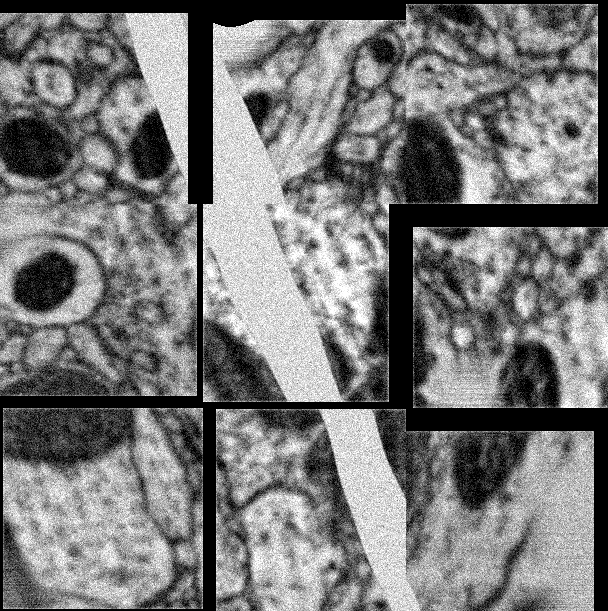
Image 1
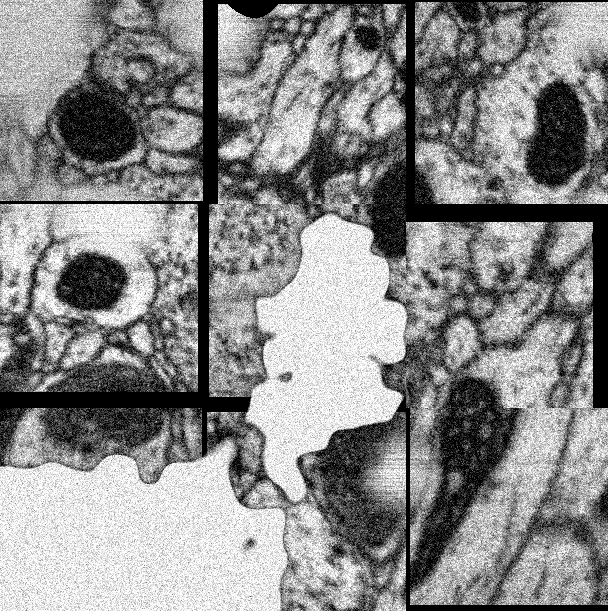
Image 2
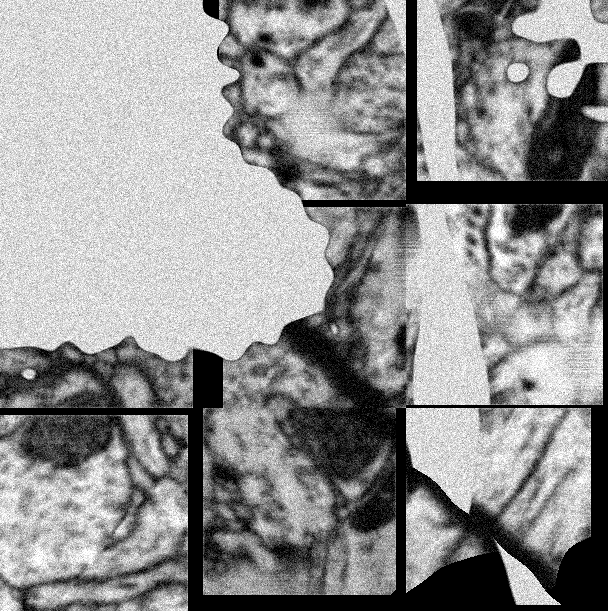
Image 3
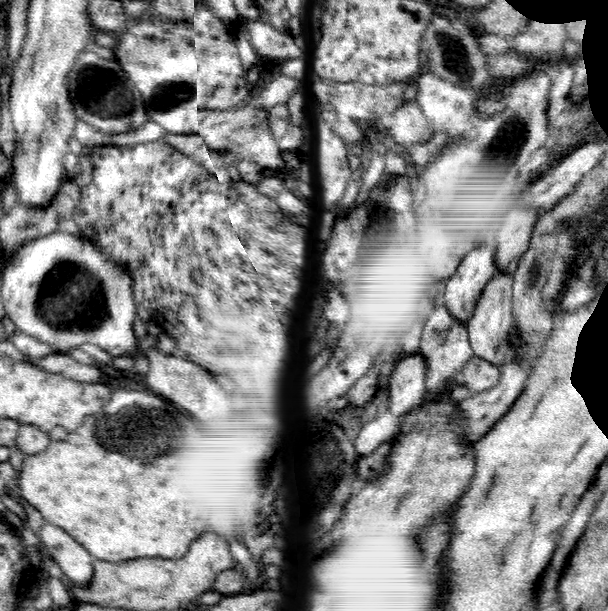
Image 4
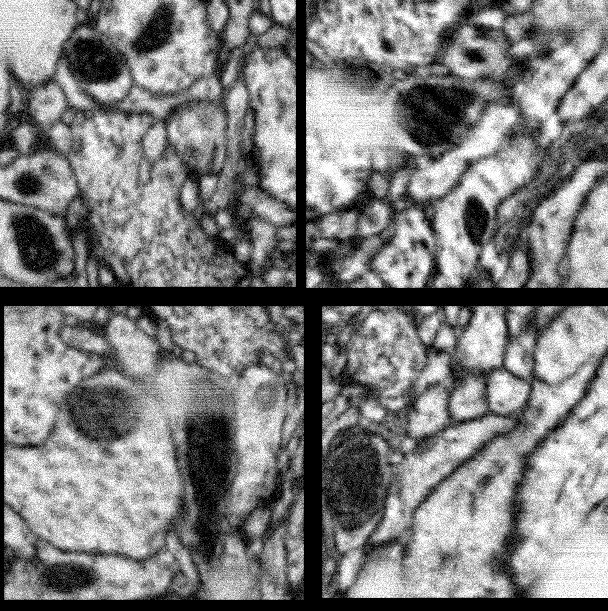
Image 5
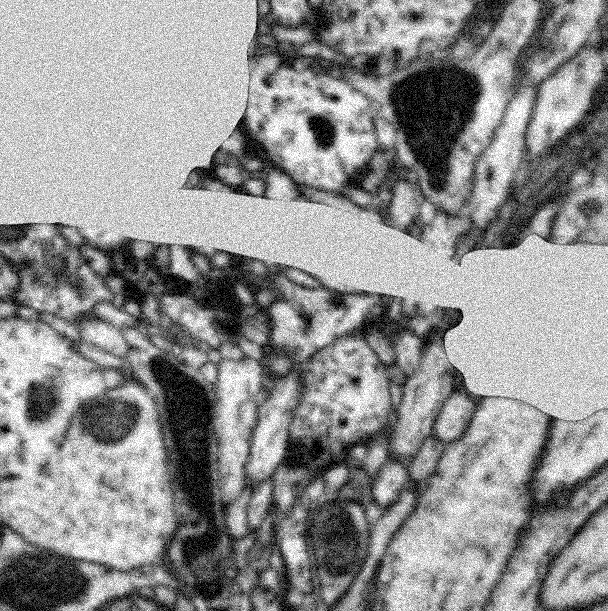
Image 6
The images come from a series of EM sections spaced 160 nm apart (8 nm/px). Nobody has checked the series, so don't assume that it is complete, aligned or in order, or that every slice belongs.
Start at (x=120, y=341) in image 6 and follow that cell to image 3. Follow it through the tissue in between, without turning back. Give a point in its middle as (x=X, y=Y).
(x=140, y=403)

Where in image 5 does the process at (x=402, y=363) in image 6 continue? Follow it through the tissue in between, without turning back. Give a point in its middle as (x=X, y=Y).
(x=460, y=226)

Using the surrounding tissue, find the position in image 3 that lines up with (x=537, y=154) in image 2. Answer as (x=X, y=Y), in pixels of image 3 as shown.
(x=555, y=136)

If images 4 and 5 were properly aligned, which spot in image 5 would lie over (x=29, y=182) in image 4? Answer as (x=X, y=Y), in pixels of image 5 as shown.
(x=23, y=154)

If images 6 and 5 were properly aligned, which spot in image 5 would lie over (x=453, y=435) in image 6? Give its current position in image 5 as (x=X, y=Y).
(x=479, y=410)

